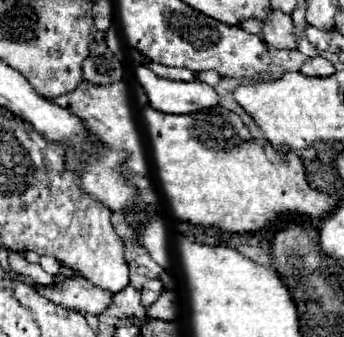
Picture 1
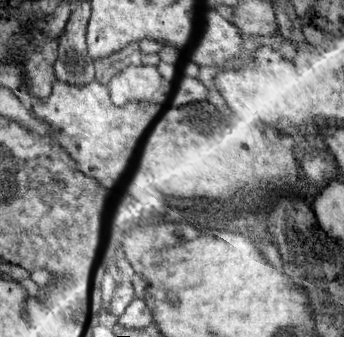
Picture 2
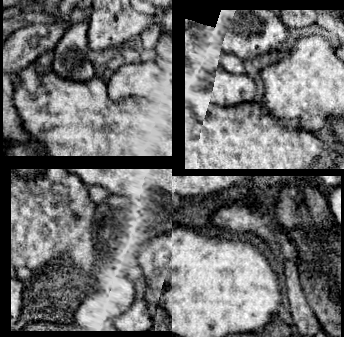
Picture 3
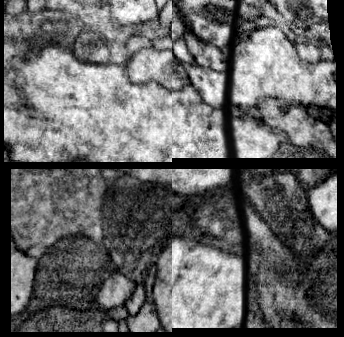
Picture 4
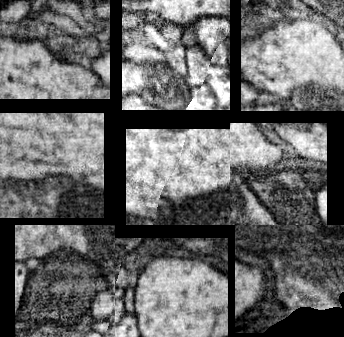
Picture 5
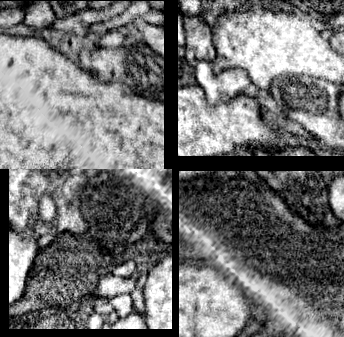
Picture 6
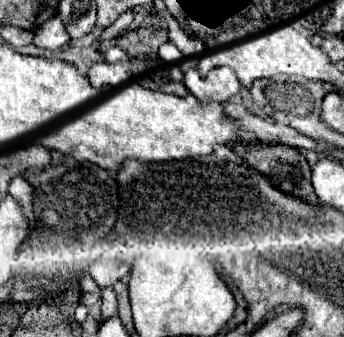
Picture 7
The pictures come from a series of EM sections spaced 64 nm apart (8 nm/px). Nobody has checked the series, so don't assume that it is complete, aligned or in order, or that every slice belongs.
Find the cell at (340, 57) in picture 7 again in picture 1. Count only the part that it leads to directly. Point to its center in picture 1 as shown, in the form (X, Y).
(314, 66)

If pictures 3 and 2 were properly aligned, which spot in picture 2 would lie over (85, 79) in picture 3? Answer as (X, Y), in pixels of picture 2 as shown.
(84, 77)

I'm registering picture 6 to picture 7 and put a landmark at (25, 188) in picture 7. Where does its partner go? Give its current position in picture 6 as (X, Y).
(52, 197)

